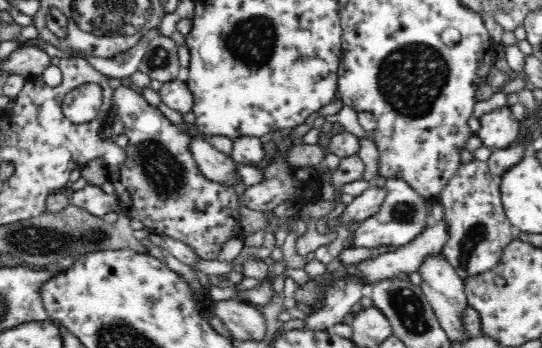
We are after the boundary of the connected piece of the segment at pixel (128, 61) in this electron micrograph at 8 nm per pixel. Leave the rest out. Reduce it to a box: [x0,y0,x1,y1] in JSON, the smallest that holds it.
[85,24,160,79]

